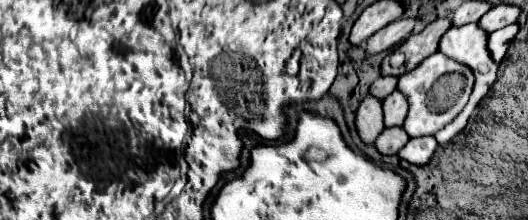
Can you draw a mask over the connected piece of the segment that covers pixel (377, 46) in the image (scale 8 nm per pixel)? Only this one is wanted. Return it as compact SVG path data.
M398 19L390 25L386 25L384 29L380 29L378 33L374 33L368 41L366 41L366 55L376 55L388 49L394 49L396 45L400 45L416 27L416 19Z

